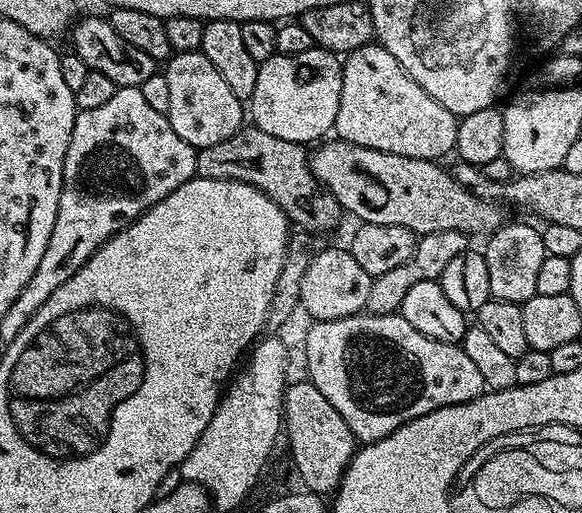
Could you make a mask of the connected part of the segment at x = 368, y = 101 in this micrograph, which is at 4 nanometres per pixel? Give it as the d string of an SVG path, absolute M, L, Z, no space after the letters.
M371 43L345 54L340 111L336 111L333 127L341 140L392 155L433 161L454 149L458 123L459 118L448 107L440 107L382 45Z

